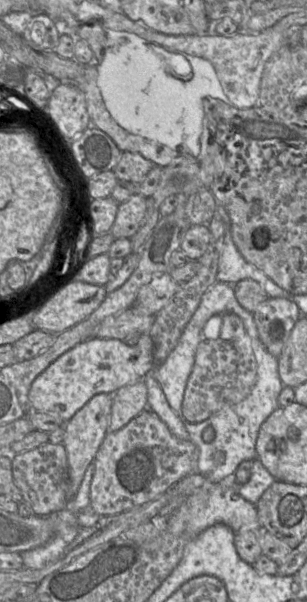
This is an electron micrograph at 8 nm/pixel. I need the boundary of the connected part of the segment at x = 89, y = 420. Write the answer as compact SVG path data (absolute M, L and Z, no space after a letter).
M99 393L93 396L76 414L65 423L65 446L68 458L70 477L70 500L76 495L82 483L87 467L94 461L94 458L109 432L109 422L113 394Z

